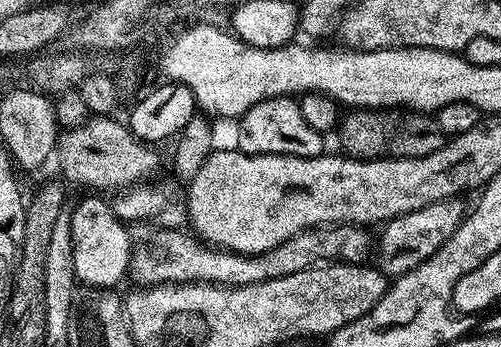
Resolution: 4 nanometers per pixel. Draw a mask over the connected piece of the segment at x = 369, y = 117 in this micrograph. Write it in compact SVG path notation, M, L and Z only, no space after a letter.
M354 109L348 111L337 126L340 148L352 159L380 159L388 156L425 157L446 144L447 138L434 126L434 121L422 113L404 113L402 119L391 110Z

